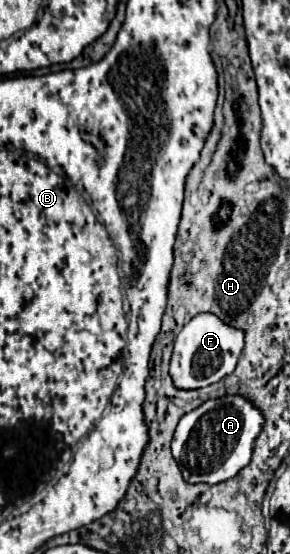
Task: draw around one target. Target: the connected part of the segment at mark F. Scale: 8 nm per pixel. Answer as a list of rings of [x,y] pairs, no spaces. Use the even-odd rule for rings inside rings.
[[[202,312],[194,316],[174,340],[174,352],[170,362],[170,376],[178,388],[194,390],[214,384],[234,372],[238,356],[244,348],[244,330],[222,322],[212,312]]]

